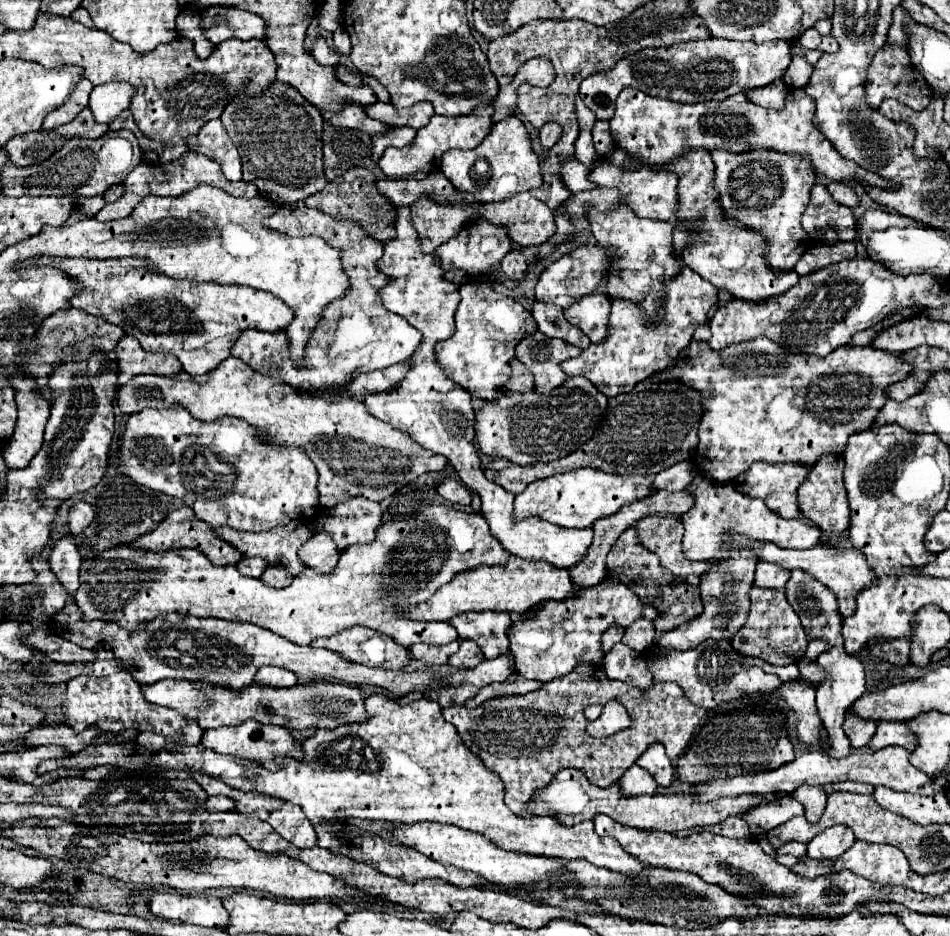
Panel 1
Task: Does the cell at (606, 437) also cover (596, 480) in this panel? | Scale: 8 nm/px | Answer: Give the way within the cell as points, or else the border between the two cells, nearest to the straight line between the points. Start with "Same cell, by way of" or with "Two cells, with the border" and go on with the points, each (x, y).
Two cells, with the border (518, 495), (529, 484), (537, 480), (586, 467), (596, 468), (609, 474), (621, 476), (641, 475), (644, 477), (654, 477)

